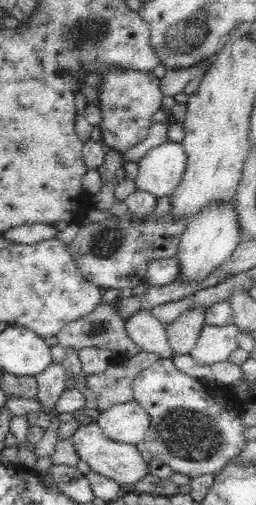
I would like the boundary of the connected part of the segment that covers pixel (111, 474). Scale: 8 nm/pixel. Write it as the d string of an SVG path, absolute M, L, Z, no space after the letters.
M81 423L70 438L74 442L74 448L76 448L79 459L86 461L92 471L113 479L119 485L125 487L134 485L134 483L138 483L140 479L144 479L150 473L148 463L142 458L136 444L113 442L104 434L97 423Z

